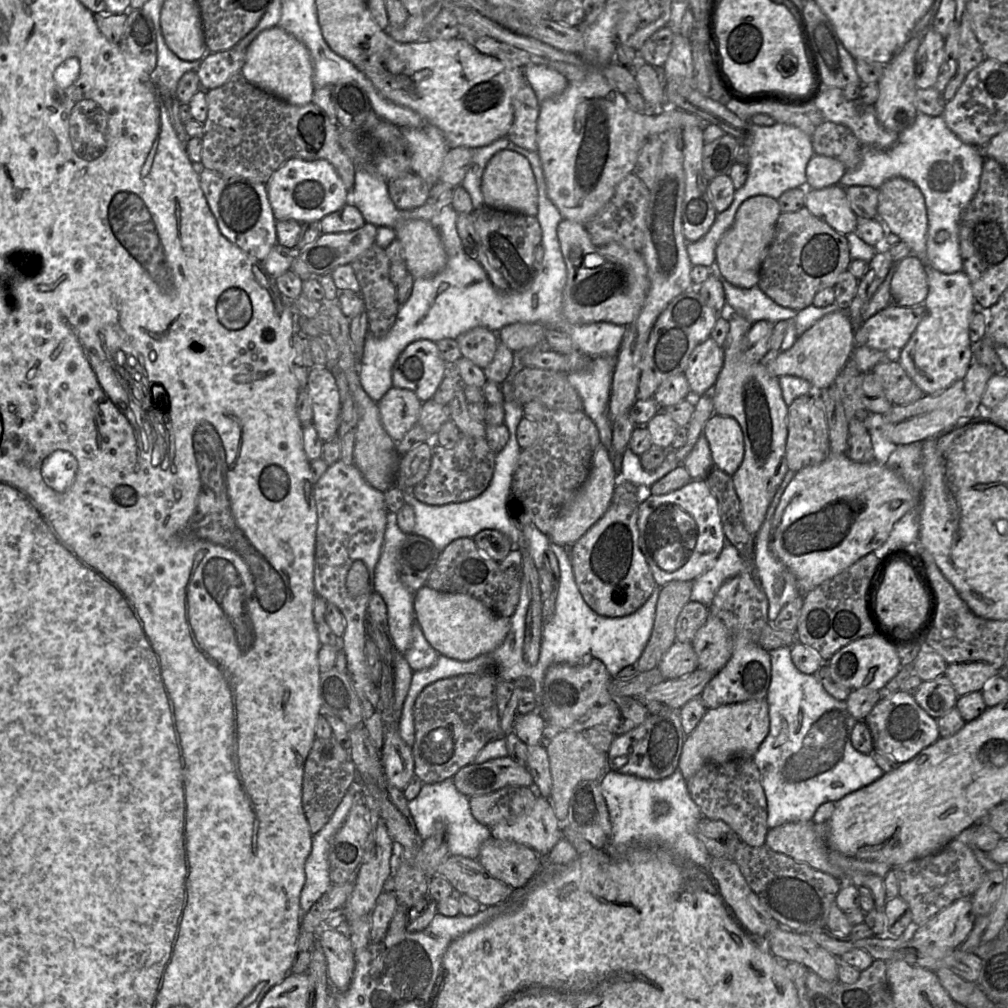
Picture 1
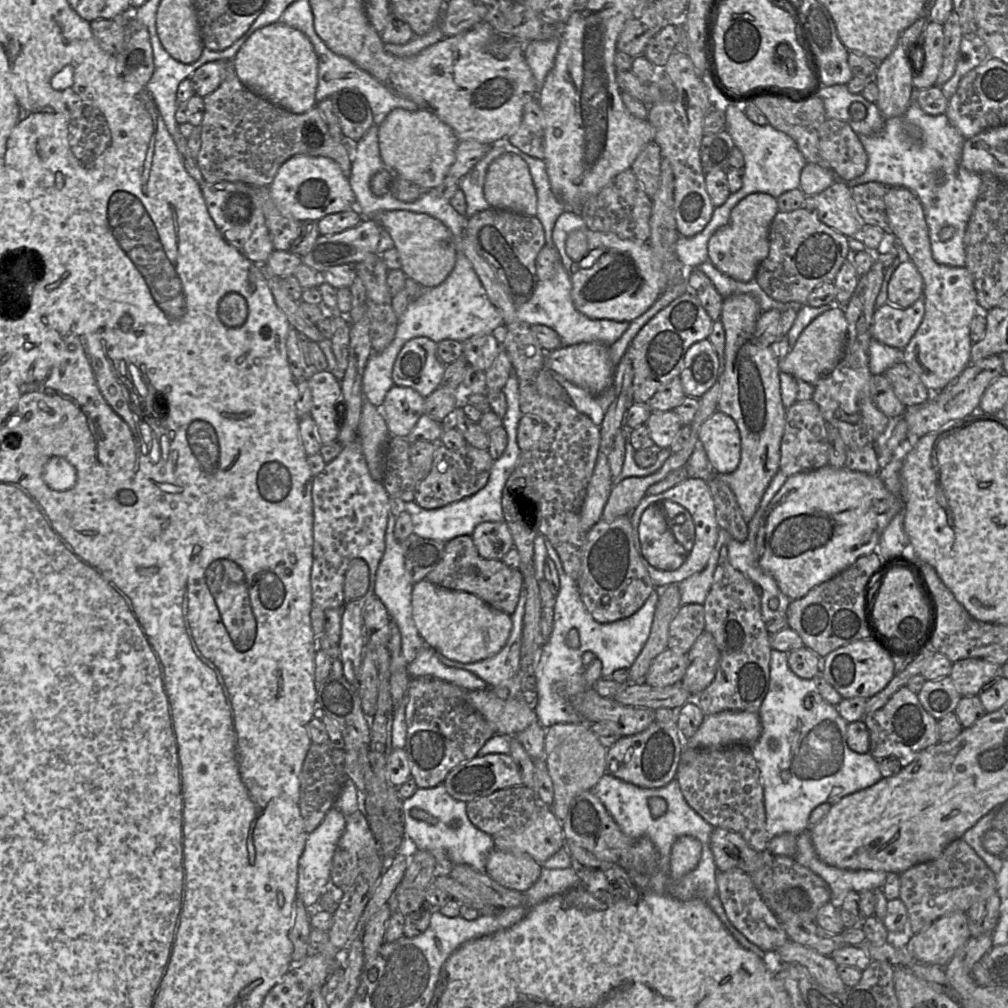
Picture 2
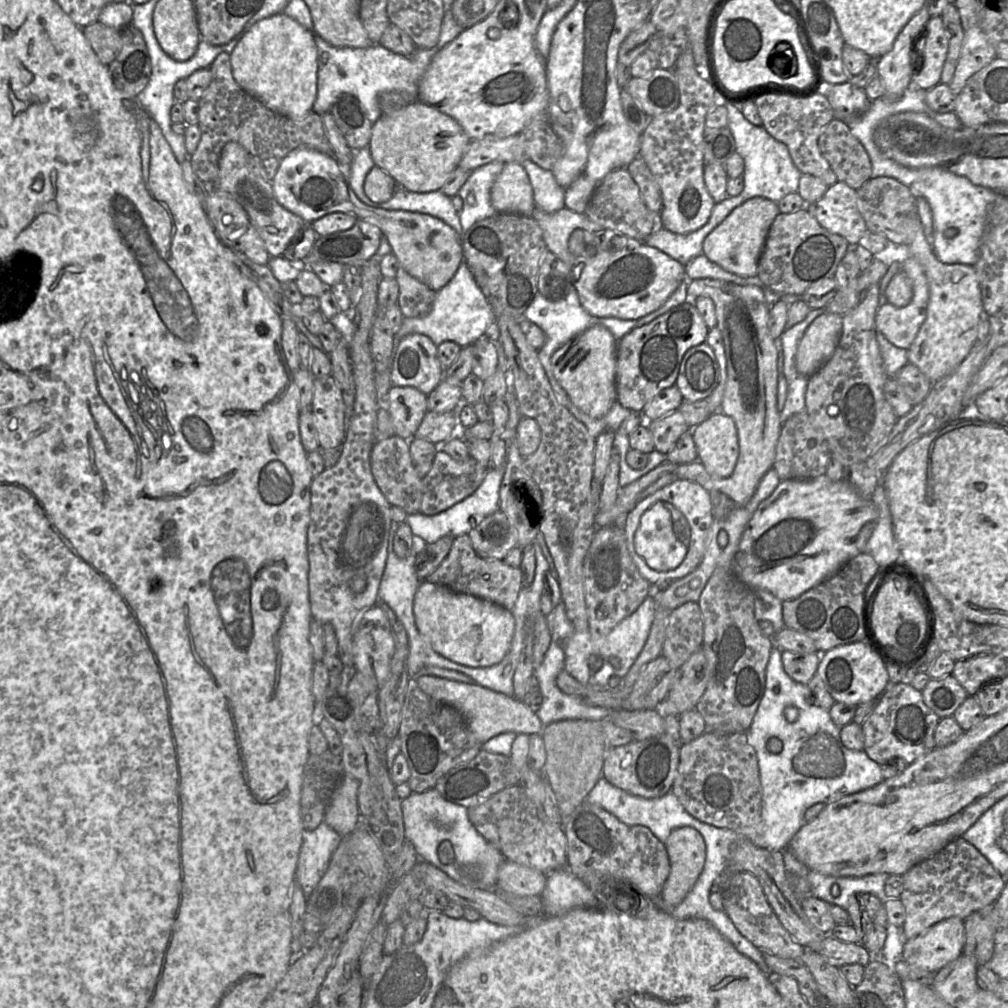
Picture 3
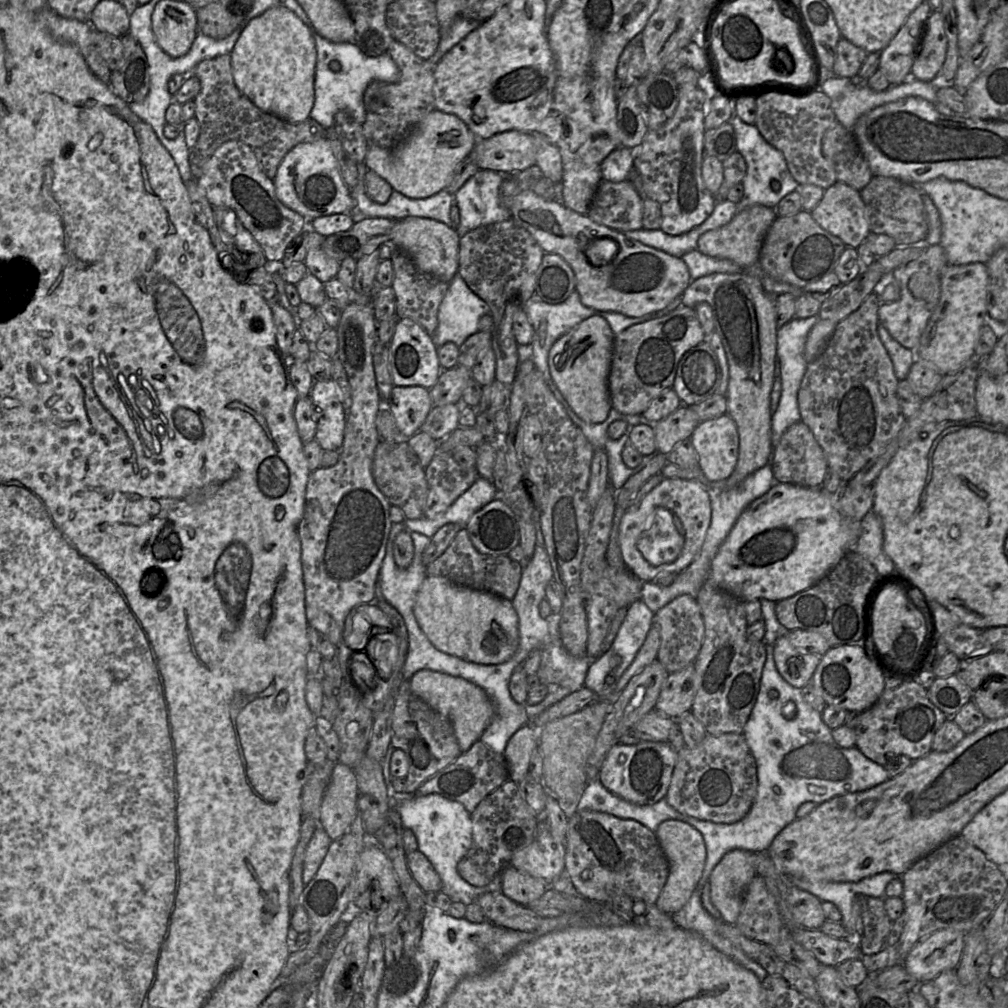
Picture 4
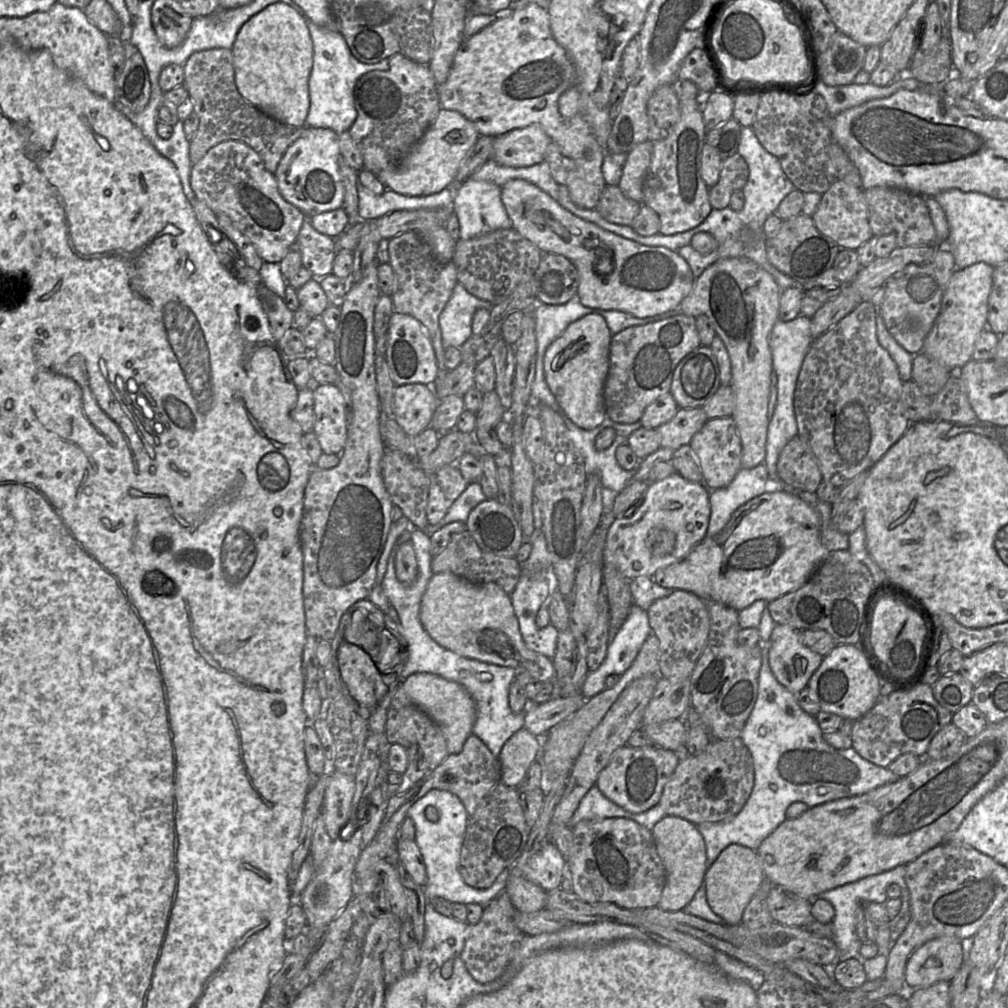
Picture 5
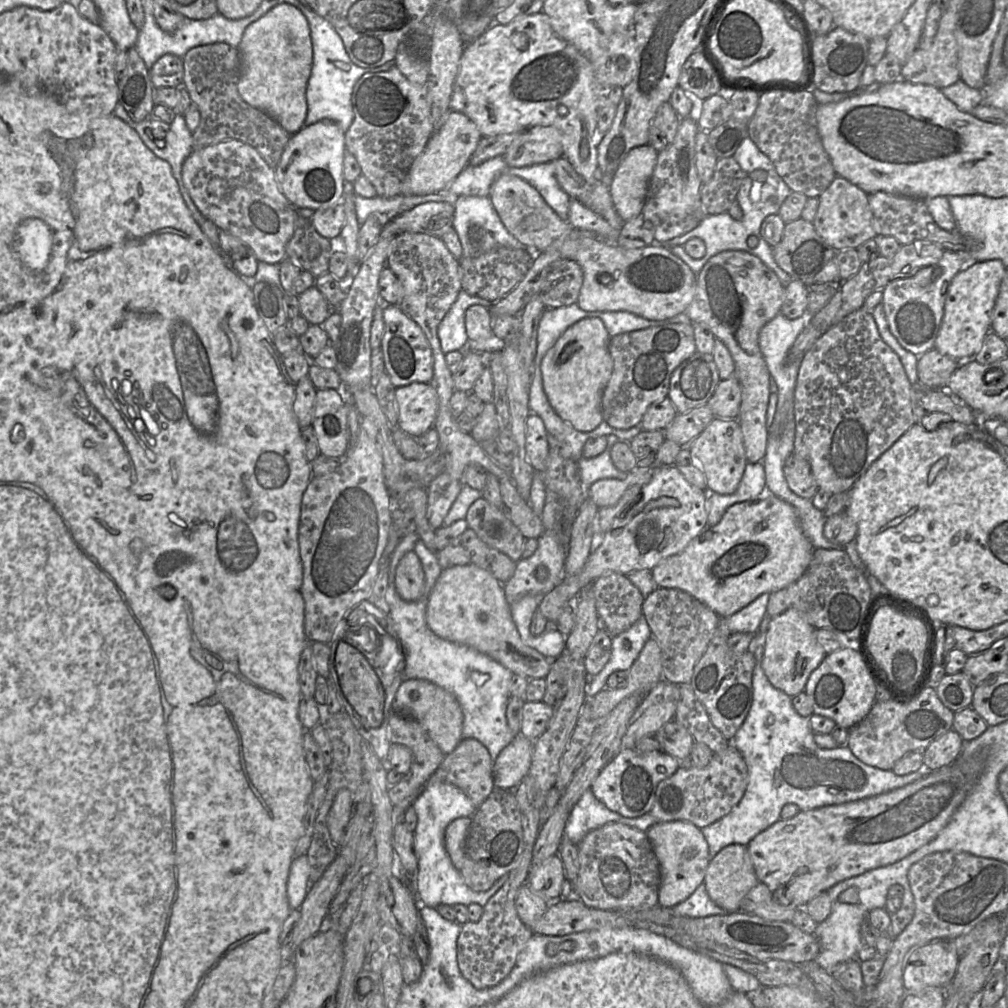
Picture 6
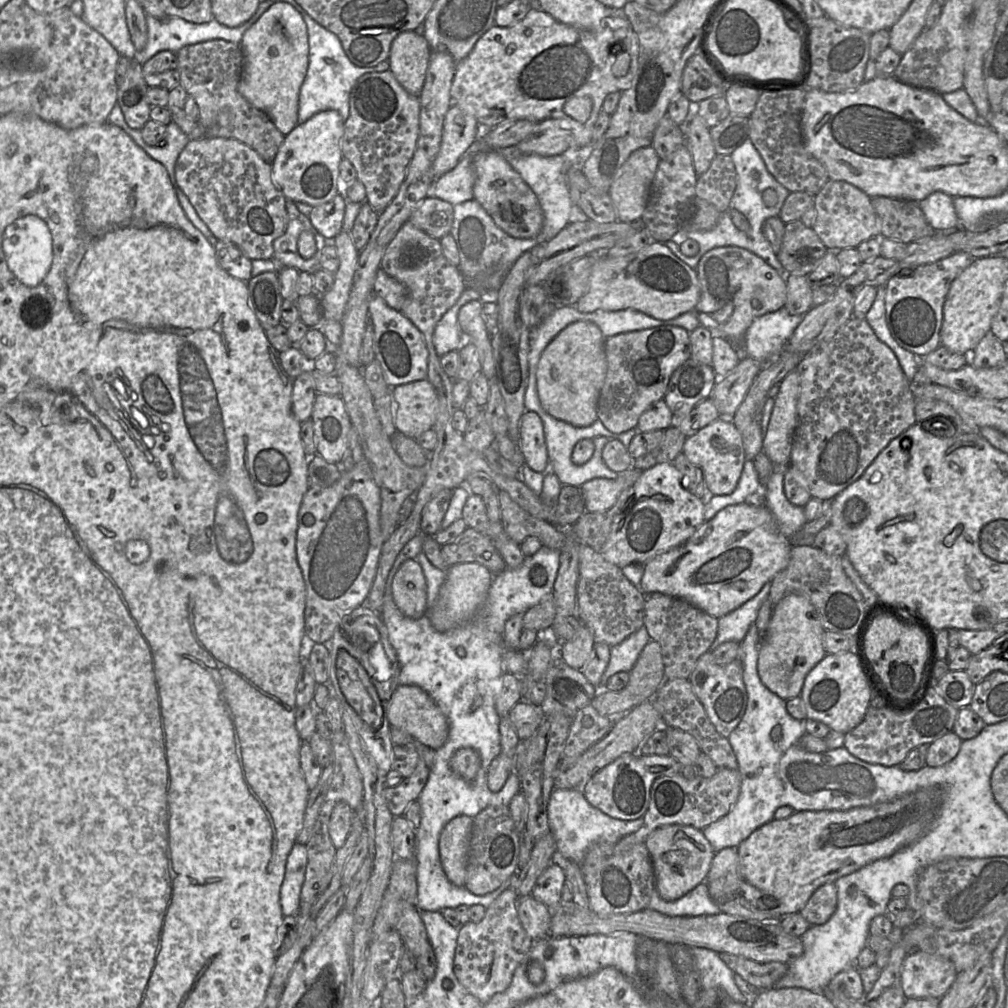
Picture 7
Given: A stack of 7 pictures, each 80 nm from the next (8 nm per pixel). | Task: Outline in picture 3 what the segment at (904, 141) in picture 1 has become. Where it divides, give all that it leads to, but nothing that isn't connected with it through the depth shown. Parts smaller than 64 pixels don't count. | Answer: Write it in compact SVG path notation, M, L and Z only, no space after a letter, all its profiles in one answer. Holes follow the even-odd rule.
M910 86L897 101L889 101L885 97L875 99L871 102L869 110L861 118L847 125L869 155L872 165L871 178L881 176L894 178L907 186L917 199L924 197L927 200L933 215L933 251L937 259L944 264L973 266L979 259L980 245L988 227L988 205L992 204L997 196L1003 194L974 185L969 179L940 167L905 167L888 158L874 142L873 134L880 122L891 115L902 112L916 112L928 115L941 126L953 130L963 127L954 112L933 112L925 102L926 92L927 90ZM949 227L954 227L958 230L958 234L950 239L944 236L944 231Z

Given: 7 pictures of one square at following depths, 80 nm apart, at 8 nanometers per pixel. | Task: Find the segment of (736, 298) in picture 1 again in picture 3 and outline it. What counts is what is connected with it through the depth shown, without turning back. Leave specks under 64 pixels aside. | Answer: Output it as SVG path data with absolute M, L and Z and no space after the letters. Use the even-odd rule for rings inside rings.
M704 254L691 260L685 266L685 270L688 280L710 278L732 282L739 285L756 285L761 288L765 287L760 279L741 277L727 272L719 265L710 261Z

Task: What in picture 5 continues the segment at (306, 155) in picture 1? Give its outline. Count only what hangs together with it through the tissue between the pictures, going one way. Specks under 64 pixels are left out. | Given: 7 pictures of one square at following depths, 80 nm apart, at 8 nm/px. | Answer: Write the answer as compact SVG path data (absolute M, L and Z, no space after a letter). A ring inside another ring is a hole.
M213 48L194 52L184 63L184 83L192 99L199 126L190 141L190 161L194 165L213 146L226 140L239 140L261 157L265 168L275 173L287 148L300 137L304 127L284 124L247 102L235 82L232 49Z

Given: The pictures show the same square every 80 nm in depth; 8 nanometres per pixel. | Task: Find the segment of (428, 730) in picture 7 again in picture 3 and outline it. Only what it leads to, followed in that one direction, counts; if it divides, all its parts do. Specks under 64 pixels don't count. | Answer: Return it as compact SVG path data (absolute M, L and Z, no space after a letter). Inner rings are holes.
M422 675L416 680L428 696L456 708L481 744L505 732L532 735L540 734L542 731L543 724L537 714L514 696L506 696L476 683L464 683L433 675Z

